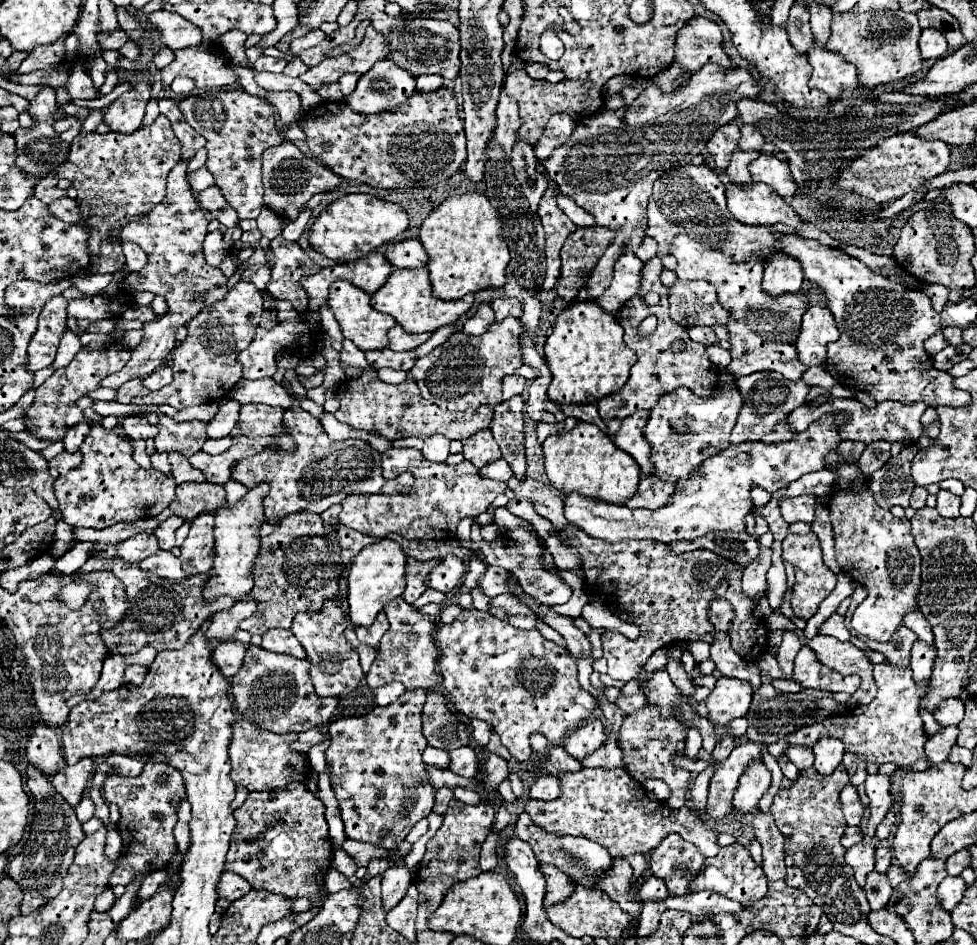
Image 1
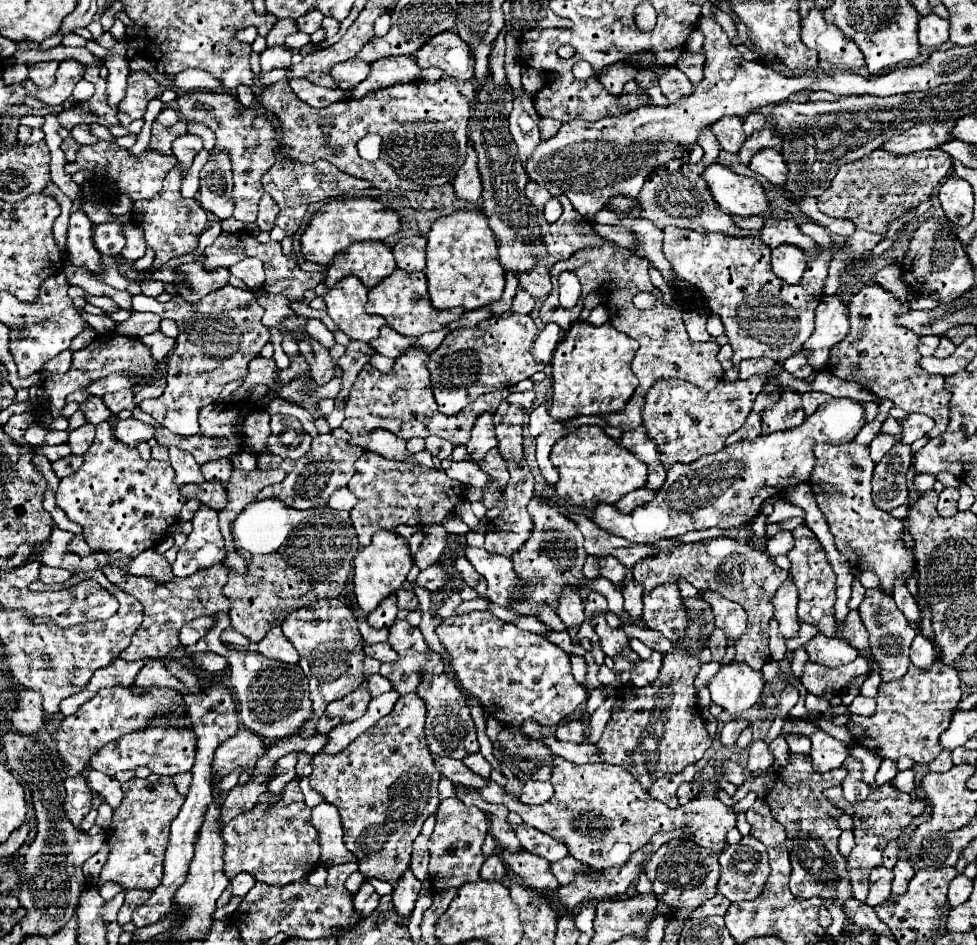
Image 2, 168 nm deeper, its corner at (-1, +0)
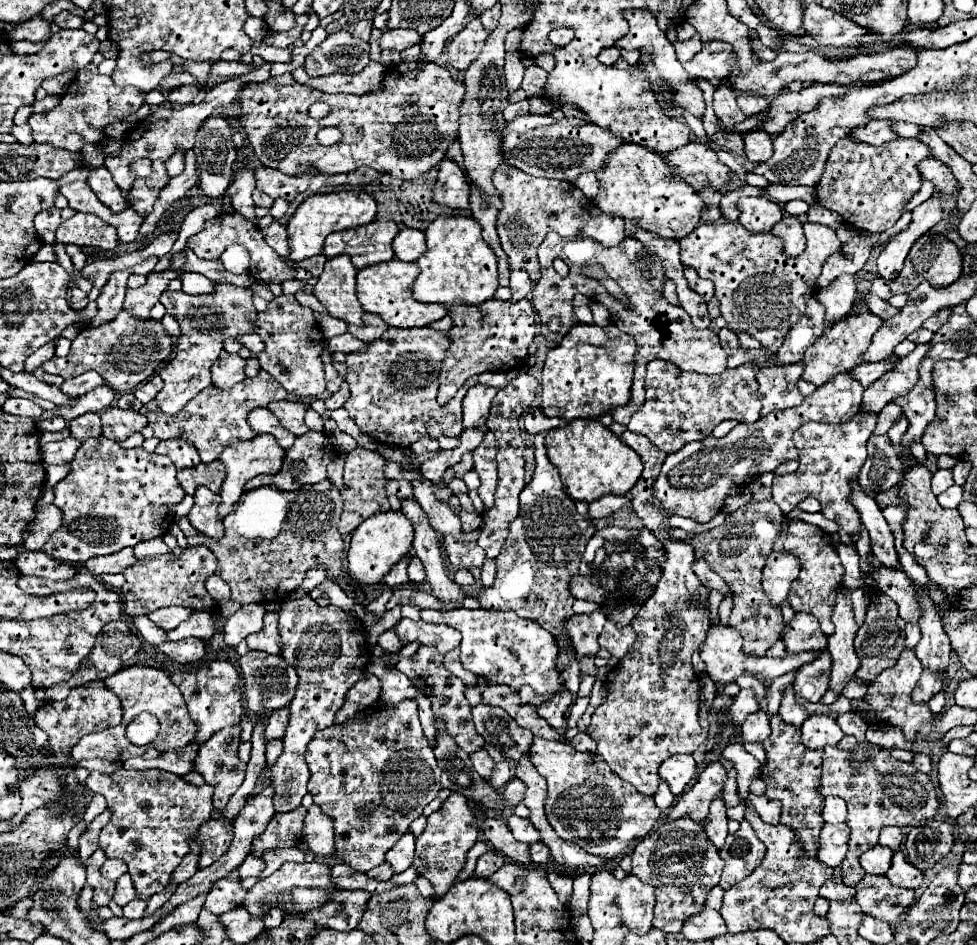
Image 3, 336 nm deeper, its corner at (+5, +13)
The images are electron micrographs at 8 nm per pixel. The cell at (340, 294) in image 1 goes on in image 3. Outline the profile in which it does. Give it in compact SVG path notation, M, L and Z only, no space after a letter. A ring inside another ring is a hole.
M338 254L326 260L324 272L312 288L312 294L328 310L330 316L340 318L348 324L362 322L362 306L356 298L356 268L348 254Z

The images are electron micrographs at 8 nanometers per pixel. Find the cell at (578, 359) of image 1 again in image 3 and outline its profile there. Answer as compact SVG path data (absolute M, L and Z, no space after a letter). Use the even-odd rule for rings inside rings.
M578 324L562 340L562 344L548 352L544 370L542 370L542 412L544 416L558 416L566 422L576 418L598 418L606 412L626 406L630 402L632 370L634 370L634 338L620 332L614 324L600 328L596 324Z

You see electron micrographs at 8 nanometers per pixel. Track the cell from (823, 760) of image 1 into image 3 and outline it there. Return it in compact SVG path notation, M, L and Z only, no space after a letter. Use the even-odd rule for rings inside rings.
M826 714L808 716L802 724L802 744L810 750L820 750L824 746L838 744L844 738L838 722Z

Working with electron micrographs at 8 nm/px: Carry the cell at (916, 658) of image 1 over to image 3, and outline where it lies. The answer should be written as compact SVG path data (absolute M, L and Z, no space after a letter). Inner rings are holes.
M908 622L906 624L906 648L914 648L916 644L918 644L918 640L920 640L920 626L918 624L912 624L912 622Z

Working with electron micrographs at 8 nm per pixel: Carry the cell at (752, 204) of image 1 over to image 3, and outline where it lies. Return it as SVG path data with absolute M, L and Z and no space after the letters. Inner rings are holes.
M688 142L672 152L664 154L664 160L670 166L670 174L688 182L694 190L702 186L724 186L730 182L732 172L724 166L716 152L702 142Z

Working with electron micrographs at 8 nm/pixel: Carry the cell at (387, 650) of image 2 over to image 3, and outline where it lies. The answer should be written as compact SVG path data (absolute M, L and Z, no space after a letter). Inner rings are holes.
M388 630L388 632L384 632L384 634L380 636L378 646L382 646L386 652L400 652L404 644L400 642L400 638L396 636L396 632L394 632L394 630Z

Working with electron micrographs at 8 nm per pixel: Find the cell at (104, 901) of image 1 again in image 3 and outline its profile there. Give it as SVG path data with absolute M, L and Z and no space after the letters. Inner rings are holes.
M108 858L108 860L102 864L100 872L102 872L102 876L108 878L108 880L118 880L118 878L126 872L126 866L124 866L122 860L110 860L110 858Z

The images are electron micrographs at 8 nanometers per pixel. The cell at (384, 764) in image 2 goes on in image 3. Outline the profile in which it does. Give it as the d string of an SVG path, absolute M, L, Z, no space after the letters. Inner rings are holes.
M402 700L398 704L376 702L376 706L360 710L354 718L342 724L318 730L308 744L306 762L310 768L308 792L314 796L314 804L320 806L320 810L334 822L336 858L356 872L368 872L384 862L384 854L396 844L396 840L400 840L410 822L422 814L424 806L442 790L442 772L428 740L422 734L416 700Z

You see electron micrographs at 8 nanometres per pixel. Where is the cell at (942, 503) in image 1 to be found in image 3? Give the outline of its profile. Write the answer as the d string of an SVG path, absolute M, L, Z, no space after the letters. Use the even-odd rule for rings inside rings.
M936 470L936 472L934 472L934 476L932 476L932 492L934 492L936 496L942 494L944 490L948 490L952 484L954 484L952 470Z

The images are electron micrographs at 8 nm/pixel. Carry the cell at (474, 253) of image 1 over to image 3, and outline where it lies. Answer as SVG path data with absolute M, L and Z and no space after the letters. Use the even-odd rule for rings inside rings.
M438 216L426 234L428 250L418 258L420 274L414 280L412 296L424 304L444 304L446 308L458 304L478 306L490 300L498 288L496 256L482 238L480 224L464 216Z

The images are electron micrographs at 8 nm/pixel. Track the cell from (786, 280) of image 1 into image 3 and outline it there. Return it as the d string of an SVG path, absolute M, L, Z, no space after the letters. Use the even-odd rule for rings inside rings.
M784 216L774 228L772 232L782 238L786 242L786 254L788 256L796 256L804 250L806 246L806 238L804 238L804 230L802 230L802 222L796 216Z

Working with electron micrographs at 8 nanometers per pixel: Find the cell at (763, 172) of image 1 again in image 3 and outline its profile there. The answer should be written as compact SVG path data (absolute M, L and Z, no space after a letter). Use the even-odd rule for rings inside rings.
M752 130L744 134L744 152L750 162L766 162L772 156L772 138L764 130Z

